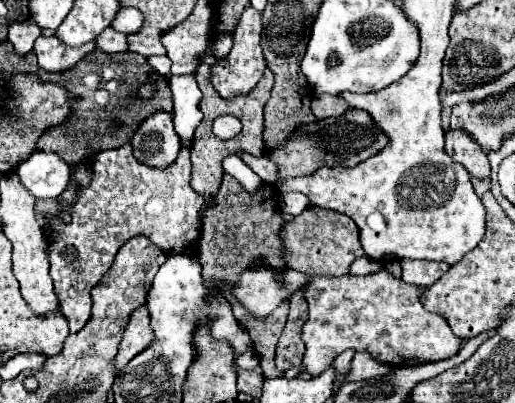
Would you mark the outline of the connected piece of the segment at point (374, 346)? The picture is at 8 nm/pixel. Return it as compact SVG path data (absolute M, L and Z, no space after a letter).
M386 269L364 277L308 277L304 297L310 315L302 329L302 341L306 343L306 355L302 359L304 371L312 377L320 375L332 365L338 353L350 347L356 351L370 351L374 359L394 367L420 365L456 355L456 335L448 321L438 313L426 311L420 295L422 287L404 283Z

